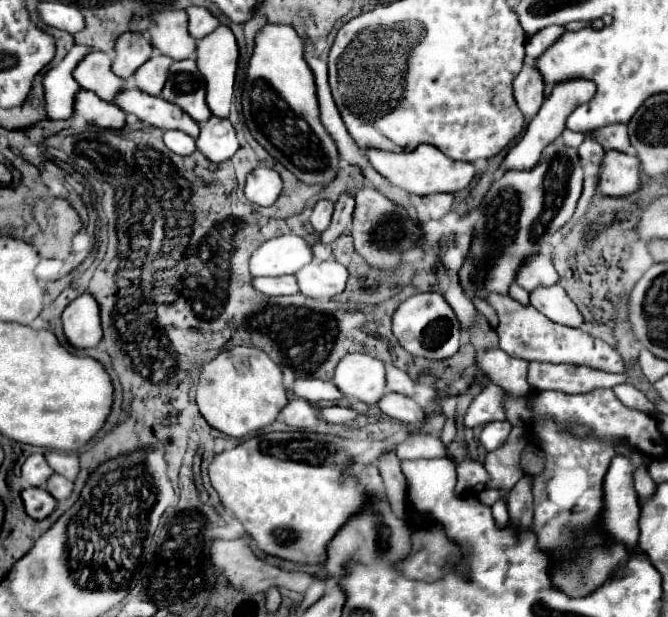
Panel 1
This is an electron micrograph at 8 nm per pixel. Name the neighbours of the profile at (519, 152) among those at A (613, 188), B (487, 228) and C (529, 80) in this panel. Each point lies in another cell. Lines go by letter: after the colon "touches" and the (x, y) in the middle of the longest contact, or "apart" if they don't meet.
A: apart
B: touches (538, 159)
C: touches (537, 112)

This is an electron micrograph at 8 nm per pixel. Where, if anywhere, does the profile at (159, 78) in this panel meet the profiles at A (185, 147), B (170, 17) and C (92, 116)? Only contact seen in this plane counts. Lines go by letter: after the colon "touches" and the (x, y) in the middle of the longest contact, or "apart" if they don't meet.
A: apart
B: touches (164, 54)
C: apart

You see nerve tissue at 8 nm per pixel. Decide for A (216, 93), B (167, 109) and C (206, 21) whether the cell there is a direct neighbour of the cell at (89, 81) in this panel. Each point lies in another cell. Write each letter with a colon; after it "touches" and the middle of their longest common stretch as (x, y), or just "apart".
A: apart
B: touches (117, 94)
C: apart

